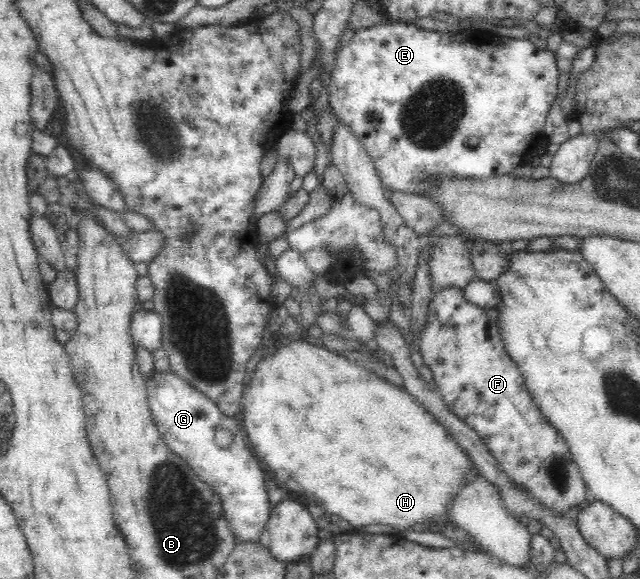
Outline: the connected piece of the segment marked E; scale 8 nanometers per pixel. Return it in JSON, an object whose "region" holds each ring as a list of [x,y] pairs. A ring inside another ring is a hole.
{"region":[[[393,22],[392,24],[376,24],[370,28],[360,28],[355,31],[350,42],[338,48],[330,76],[329,98],[332,113],[350,127],[358,141],[366,148],[366,152],[375,164],[381,183],[388,191],[404,191],[423,195],[431,189],[429,176],[484,178],[494,175],[510,174],[516,166],[530,164],[539,156],[542,147],[548,143],[545,134],[545,122],[548,114],[557,100],[558,81],[561,74],[556,64],[556,53],[549,49],[537,48],[530,39],[510,38],[476,28],[470,31],[460,31],[456,34],[426,30],[414,23]]]}

